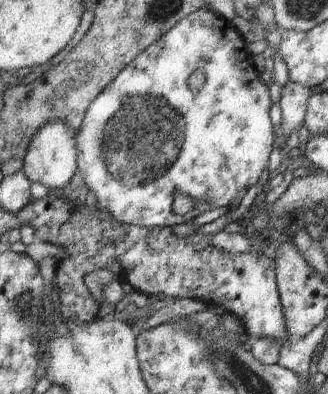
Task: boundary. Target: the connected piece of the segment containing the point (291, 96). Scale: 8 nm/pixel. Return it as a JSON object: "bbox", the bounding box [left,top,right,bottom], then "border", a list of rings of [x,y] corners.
{"bbox":[280,79,311,135],"border":[[[290,79],[282,87],[280,97],[280,109],[282,113],[281,131],[284,135],[289,135],[299,130],[305,122],[307,112],[307,101],[311,91],[303,85]]]}

